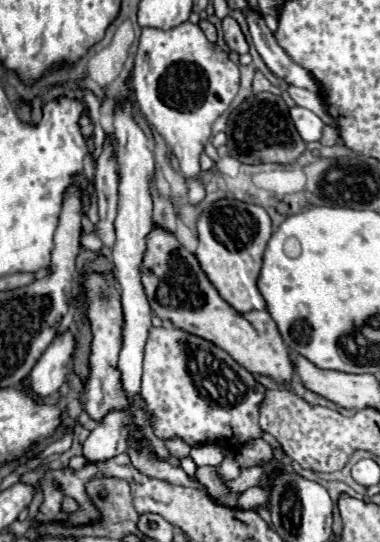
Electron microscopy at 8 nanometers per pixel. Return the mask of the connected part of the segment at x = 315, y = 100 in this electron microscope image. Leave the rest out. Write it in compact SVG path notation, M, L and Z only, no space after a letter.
M288 86L288 94L292 96L292 100L294 100L298 106L316 112L326 124L336 126L336 122L334 122L334 120L328 116L328 112L324 110L324 104L322 104L322 100L320 100L318 94L308 92L308 90L304 90L304 88L296 88L296 86Z

